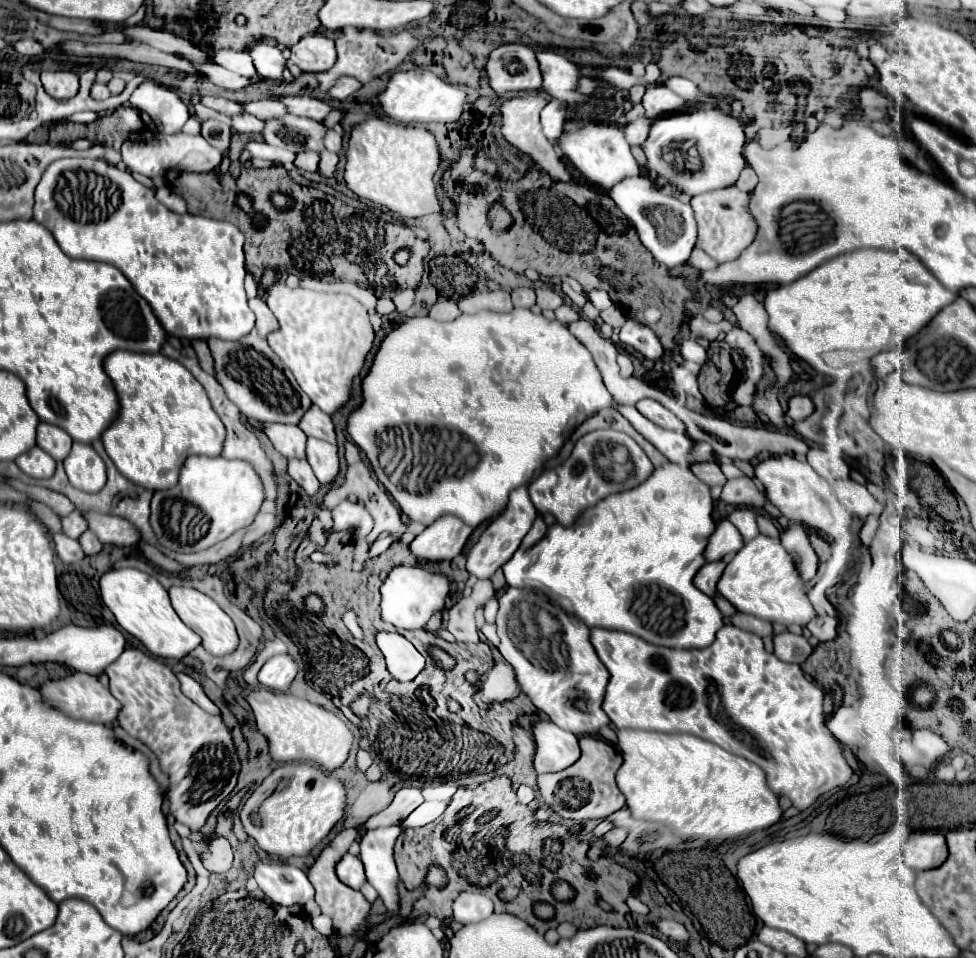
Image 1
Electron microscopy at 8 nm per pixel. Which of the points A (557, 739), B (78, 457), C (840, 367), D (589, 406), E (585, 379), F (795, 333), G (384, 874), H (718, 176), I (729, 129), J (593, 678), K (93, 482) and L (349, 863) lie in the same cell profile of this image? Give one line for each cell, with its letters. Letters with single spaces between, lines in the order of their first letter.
A
B K
C F
D E
G
H I
J
L

